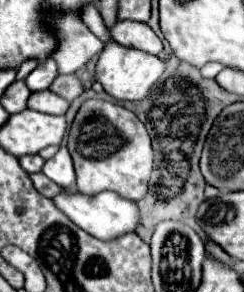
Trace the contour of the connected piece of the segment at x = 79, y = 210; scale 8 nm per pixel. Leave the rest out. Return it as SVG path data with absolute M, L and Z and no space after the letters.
M101 191L97 195L81 195L81 193L59 193L53 197L53 203L57 205L57 209L61 209L61 213L65 213L77 227L81 227L83 231L87 231L89 235L101 239L101 241L109 241L115 239L123 233L135 231L137 221L139 221L139 213L137 213L137 205L129 199L123 199L121 195L113 193L113 191Z

